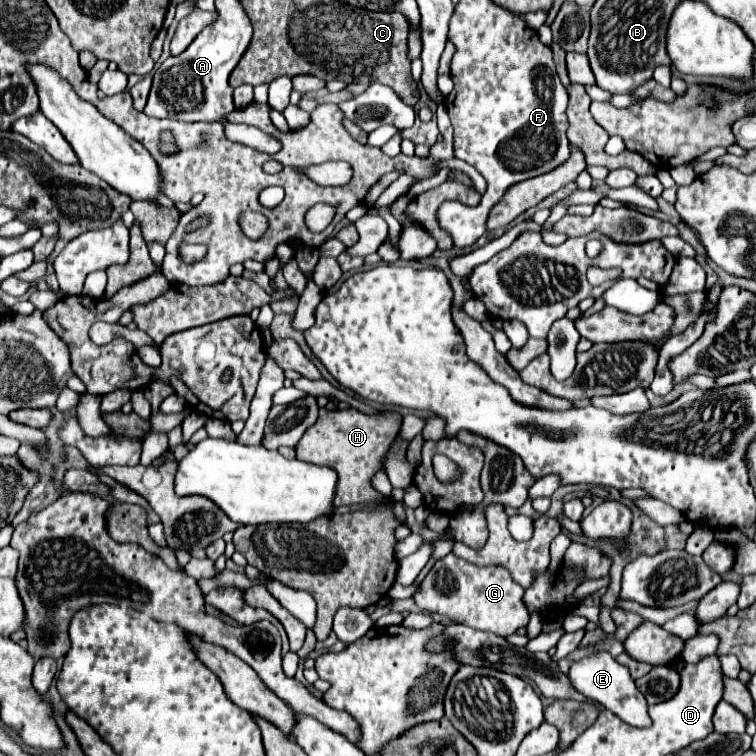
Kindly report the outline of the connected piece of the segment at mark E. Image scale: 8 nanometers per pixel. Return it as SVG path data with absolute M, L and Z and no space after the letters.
M596 653L588 659L582 659L578 663L574 663L570 667L568 673L572 685L588 699L600 703L604 709L612 711L614 715L618 715L624 723L632 725L632 727L650 727L652 719L648 717L648 705L644 701L644 695L636 689L634 679L630 677L628 669L620 663L616 663L614 657L610 657L608 653Z

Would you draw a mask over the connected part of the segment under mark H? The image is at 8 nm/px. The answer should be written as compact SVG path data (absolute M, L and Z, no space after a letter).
M354 407L342 411L320 409L318 421L298 441L296 457L300 461L328 465L336 469L338 473L336 499L334 499L336 507L356 505L356 503L376 503L386 497L372 487L372 477L380 471L380 461L384 461L384 453L388 451L388 445L392 445L400 427L402 427L402 415L396 411L366 415Z

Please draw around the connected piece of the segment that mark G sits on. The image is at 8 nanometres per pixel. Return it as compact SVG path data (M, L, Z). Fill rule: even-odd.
M452 553L432 565L418 591L414 593L414 603L422 611L438 613L454 623L462 623L480 631L490 631L500 637L508 637L520 627L528 625L524 589L514 583L504 567L476 567Z

